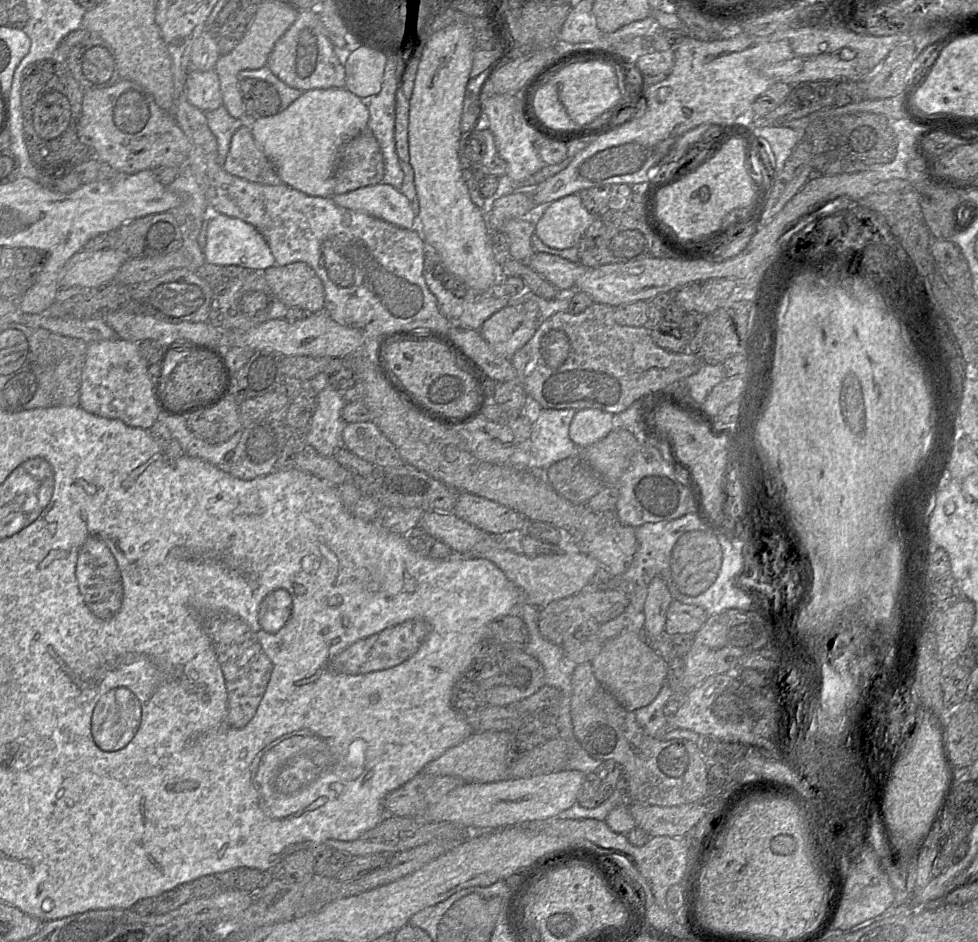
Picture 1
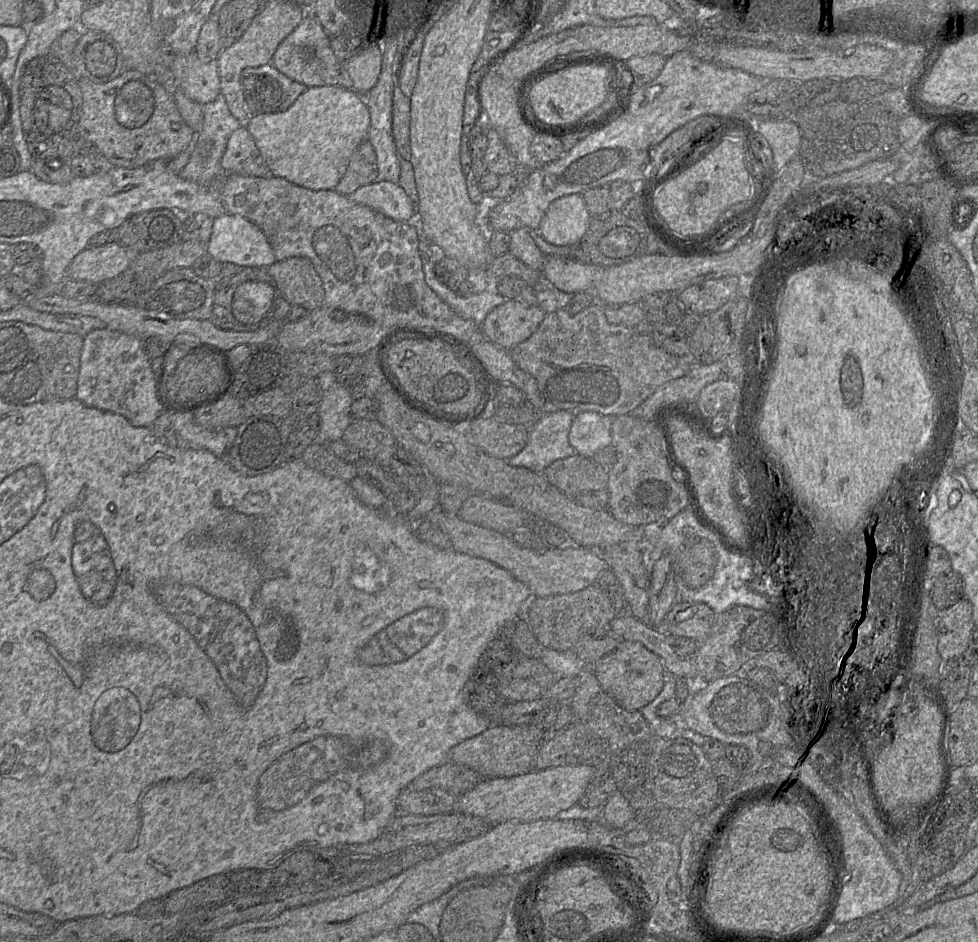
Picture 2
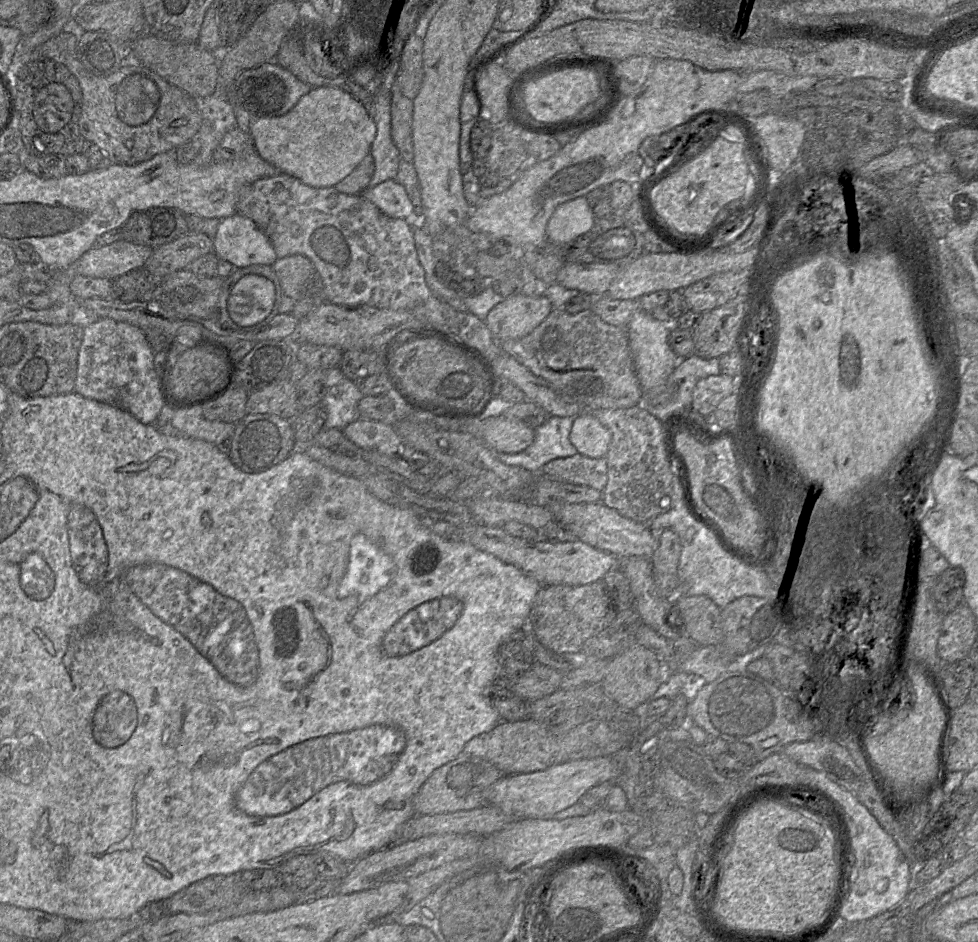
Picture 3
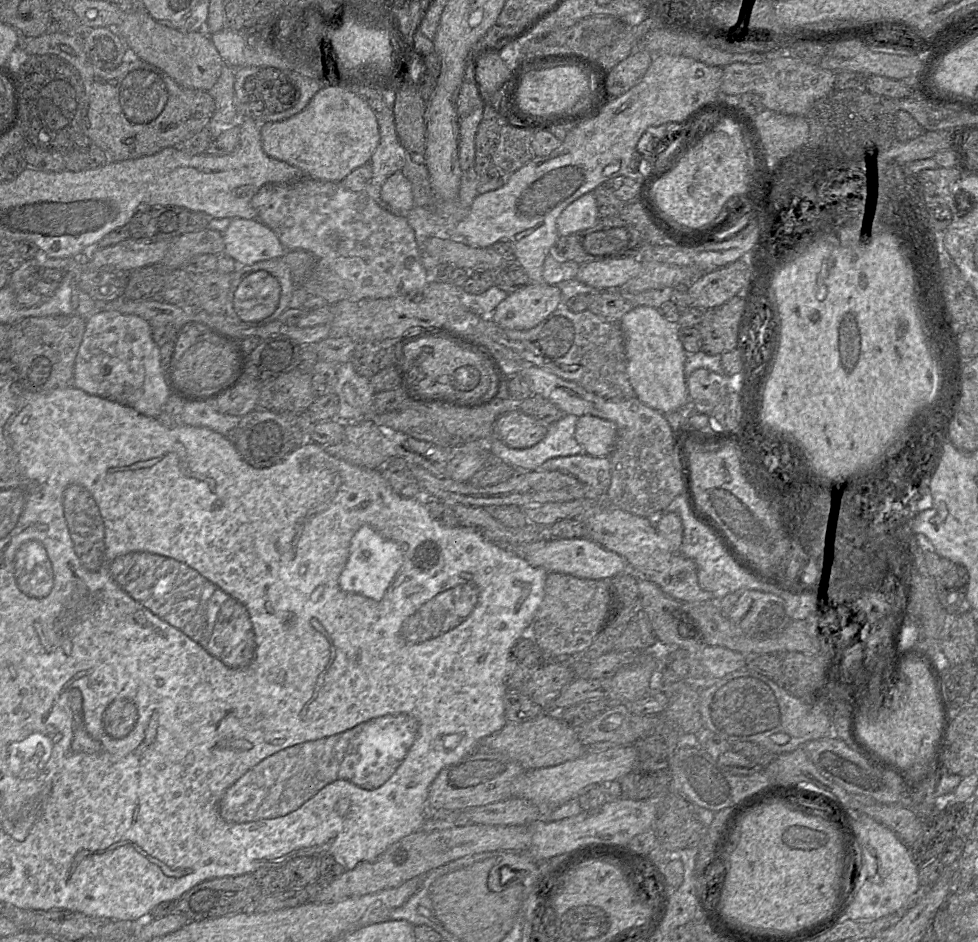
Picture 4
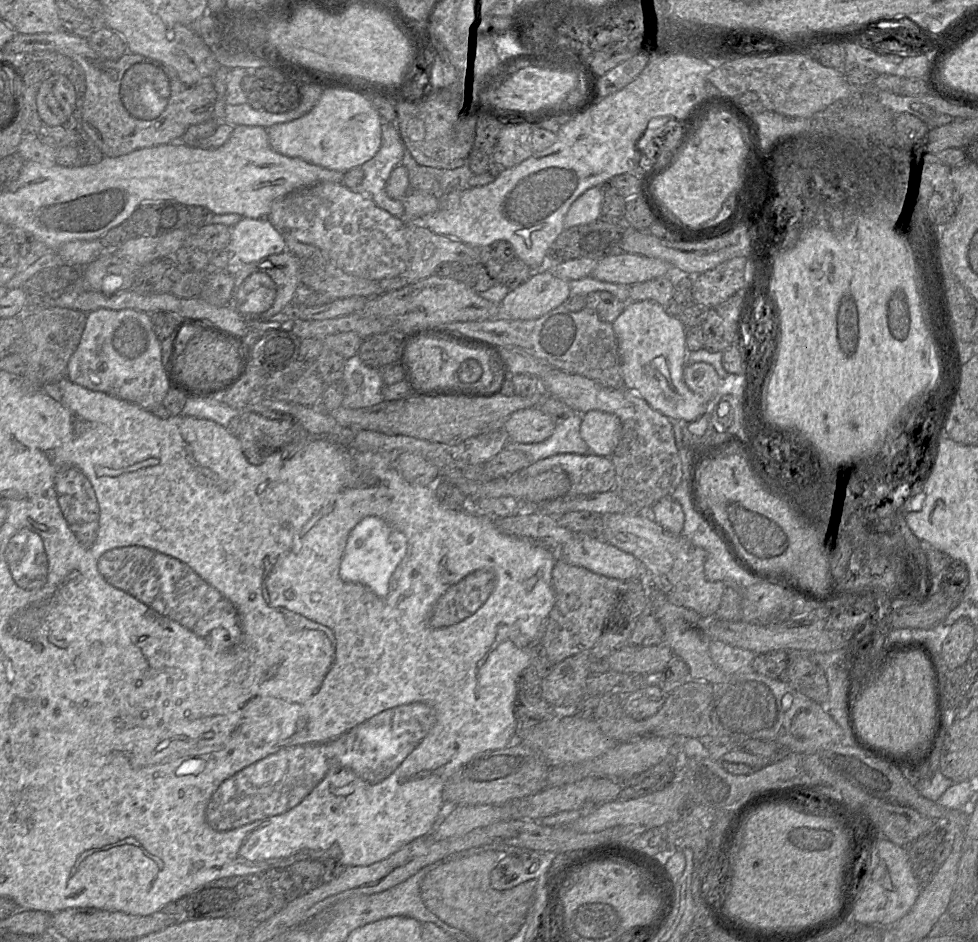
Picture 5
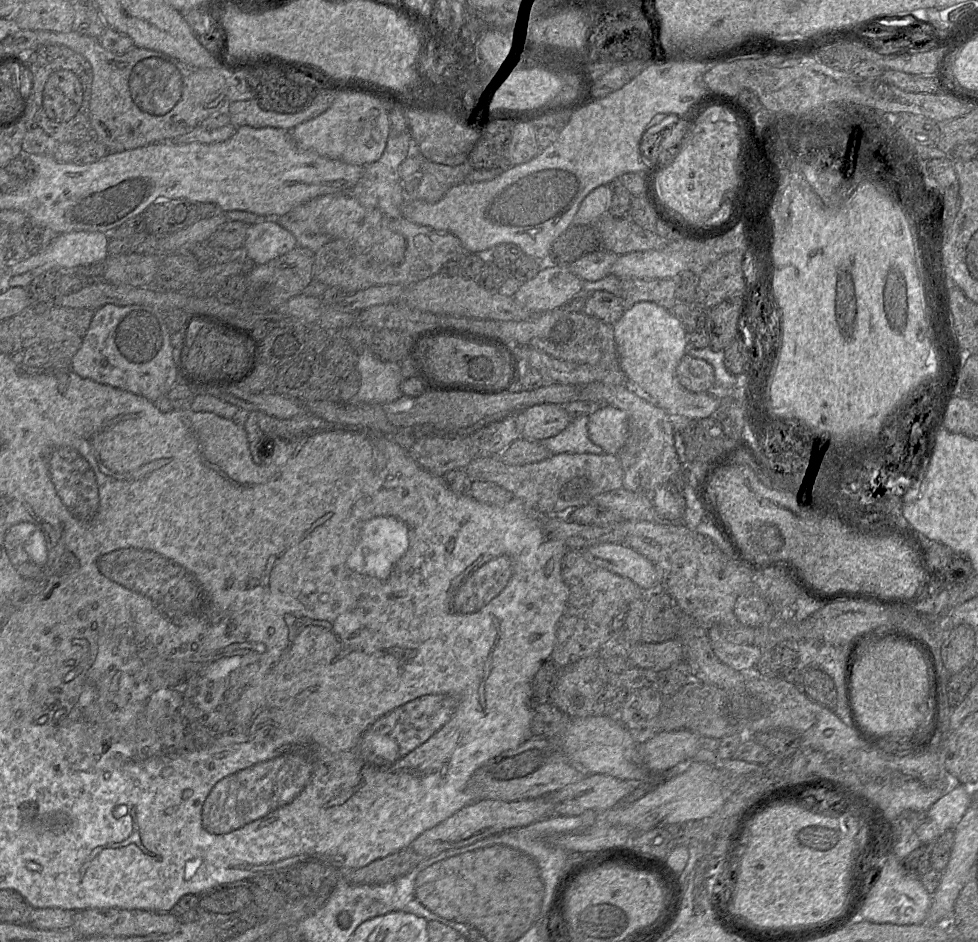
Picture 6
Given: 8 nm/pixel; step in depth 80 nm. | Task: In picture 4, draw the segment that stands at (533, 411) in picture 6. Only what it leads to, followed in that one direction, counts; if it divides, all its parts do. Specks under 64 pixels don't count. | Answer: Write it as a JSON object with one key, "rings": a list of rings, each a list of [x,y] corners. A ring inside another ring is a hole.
{"rings":[[[513,410],[496,420],[493,436],[510,448],[525,449],[540,442],[548,426],[520,410]]]}

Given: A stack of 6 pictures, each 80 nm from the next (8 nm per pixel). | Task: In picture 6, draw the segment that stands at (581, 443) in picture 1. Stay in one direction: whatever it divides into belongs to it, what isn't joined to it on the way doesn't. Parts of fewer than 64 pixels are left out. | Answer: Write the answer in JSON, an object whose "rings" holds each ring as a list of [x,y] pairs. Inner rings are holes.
{"rings":[[[607,405],[594,408],[588,416],[588,436],[606,454],[618,454],[627,439],[628,420],[624,411]]]}

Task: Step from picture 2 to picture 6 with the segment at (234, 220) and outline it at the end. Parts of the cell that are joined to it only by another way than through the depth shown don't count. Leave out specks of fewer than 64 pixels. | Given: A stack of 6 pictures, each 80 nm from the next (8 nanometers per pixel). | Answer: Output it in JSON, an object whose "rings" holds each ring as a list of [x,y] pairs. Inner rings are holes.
{"rings":[[[264,221],[249,225],[241,256],[257,264],[264,264],[297,247],[291,232],[277,221]]]}

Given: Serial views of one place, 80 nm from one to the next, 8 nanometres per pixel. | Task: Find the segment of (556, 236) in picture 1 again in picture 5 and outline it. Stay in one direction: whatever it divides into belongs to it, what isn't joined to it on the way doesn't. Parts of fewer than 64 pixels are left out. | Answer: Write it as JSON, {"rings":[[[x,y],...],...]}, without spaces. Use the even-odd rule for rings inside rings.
{"rings":[[[593,187],[587,190],[570,206],[564,219],[564,228],[588,224],[599,219],[601,207],[601,189]]]}

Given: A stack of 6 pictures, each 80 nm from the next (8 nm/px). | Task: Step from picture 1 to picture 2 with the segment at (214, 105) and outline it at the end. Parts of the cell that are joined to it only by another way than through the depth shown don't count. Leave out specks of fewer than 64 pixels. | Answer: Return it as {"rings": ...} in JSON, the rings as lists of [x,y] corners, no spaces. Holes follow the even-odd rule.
{"rings":[[[194,51],[186,56],[174,56],[171,71],[174,86],[200,105],[214,101],[221,93],[217,60],[203,62]]]}

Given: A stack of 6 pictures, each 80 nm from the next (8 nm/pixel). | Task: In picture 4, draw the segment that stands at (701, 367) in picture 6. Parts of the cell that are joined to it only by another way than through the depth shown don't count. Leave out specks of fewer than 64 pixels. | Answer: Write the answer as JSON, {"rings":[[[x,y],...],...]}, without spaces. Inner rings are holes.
{"rings":[[[699,368],[686,379],[691,411],[710,414],[728,394],[728,376]]]}

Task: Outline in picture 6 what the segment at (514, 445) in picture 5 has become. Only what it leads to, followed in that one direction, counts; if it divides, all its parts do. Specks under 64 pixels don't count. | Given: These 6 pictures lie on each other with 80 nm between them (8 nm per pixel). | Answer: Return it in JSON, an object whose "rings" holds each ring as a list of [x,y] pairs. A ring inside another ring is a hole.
{"rings":[[[588,416],[573,418],[568,426],[557,435],[539,441],[552,455],[602,454],[603,449],[594,444],[588,436]]]}

